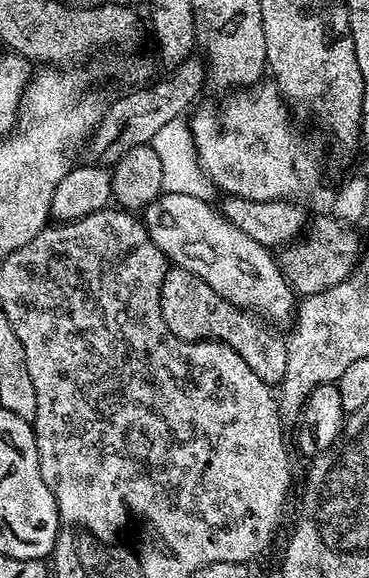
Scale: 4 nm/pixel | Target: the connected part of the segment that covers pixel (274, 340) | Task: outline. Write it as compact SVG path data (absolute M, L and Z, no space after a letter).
M179 268L169 269L168 275L162 280L160 303L162 304L162 320L166 320L166 328L170 328L170 332L174 332L174 336L187 342L226 344L230 348L234 348L234 352L238 352L238 356L242 356L242 360L246 360L246 364L250 366L250 372L254 376L258 376L258 380L262 380L273 388L279 387L283 382L286 376L286 356L288 355L285 335L283 333L280 335L276 331L279 329L273 328L265 319L253 314L252 311L230 304L230 300L218 296L218 292L214 292L214 288L210 288L210 284L206 284L206 280L194 276L194 272L186 272Z

